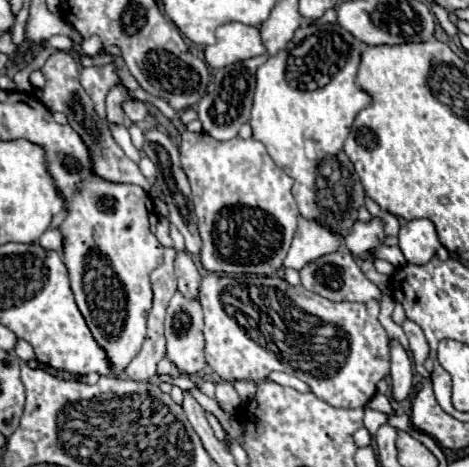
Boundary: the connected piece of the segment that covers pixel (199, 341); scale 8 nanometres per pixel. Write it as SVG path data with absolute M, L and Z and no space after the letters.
M179 291L167 307L165 319L167 357L183 373L199 373L205 363L203 311L197 299L187 299Z

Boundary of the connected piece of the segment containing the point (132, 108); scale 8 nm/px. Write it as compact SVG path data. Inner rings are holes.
M123 101L121 109L133 123L139 123L147 117L147 107L143 101Z

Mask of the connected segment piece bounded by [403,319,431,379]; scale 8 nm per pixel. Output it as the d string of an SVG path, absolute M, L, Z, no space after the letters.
M407 319L407 321L403 323L403 331L405 331L407 337L409 337L409 349L411 349L411 355L413 355L413 361L415 361L415 369L417 369L417 373L421 373L423 377L430 379L430 372L425 371L425 367L423 367L425 359L429 357L429 343L427 343L427 339L425 339L421 327Z

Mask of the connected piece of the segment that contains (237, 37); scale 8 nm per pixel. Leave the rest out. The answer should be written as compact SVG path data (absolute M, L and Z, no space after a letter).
M233 21L217 29L217 43L205 47L205 61L209 67L219 69L265 53L267 49L261 41L259 29Z

